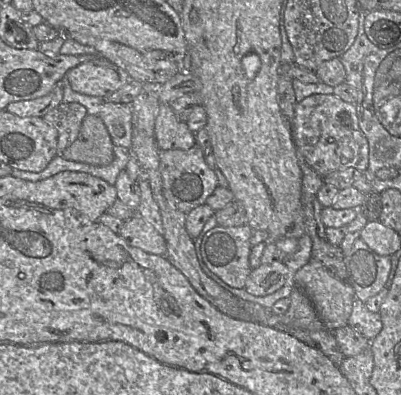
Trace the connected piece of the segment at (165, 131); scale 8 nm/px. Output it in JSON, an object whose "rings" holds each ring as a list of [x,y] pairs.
{"rings":[[[160,104],[155,122],[155,138],[161,151],[189,150],[196,145],[195,133],[186,122],[178,120],[170,104]]]}

